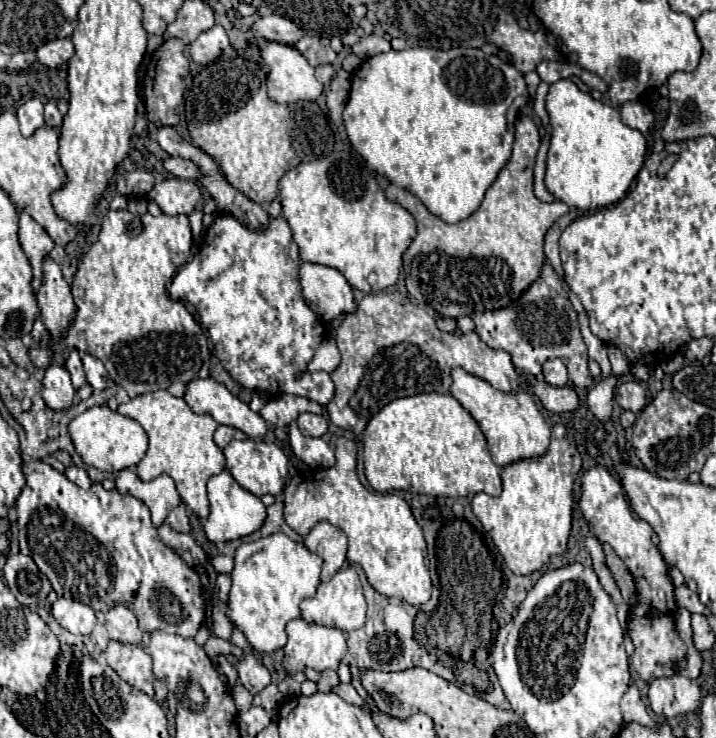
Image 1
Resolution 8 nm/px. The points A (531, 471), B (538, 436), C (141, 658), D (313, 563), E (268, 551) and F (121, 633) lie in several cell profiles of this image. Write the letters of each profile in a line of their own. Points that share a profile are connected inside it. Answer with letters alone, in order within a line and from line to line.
A
B
C
D E
F

